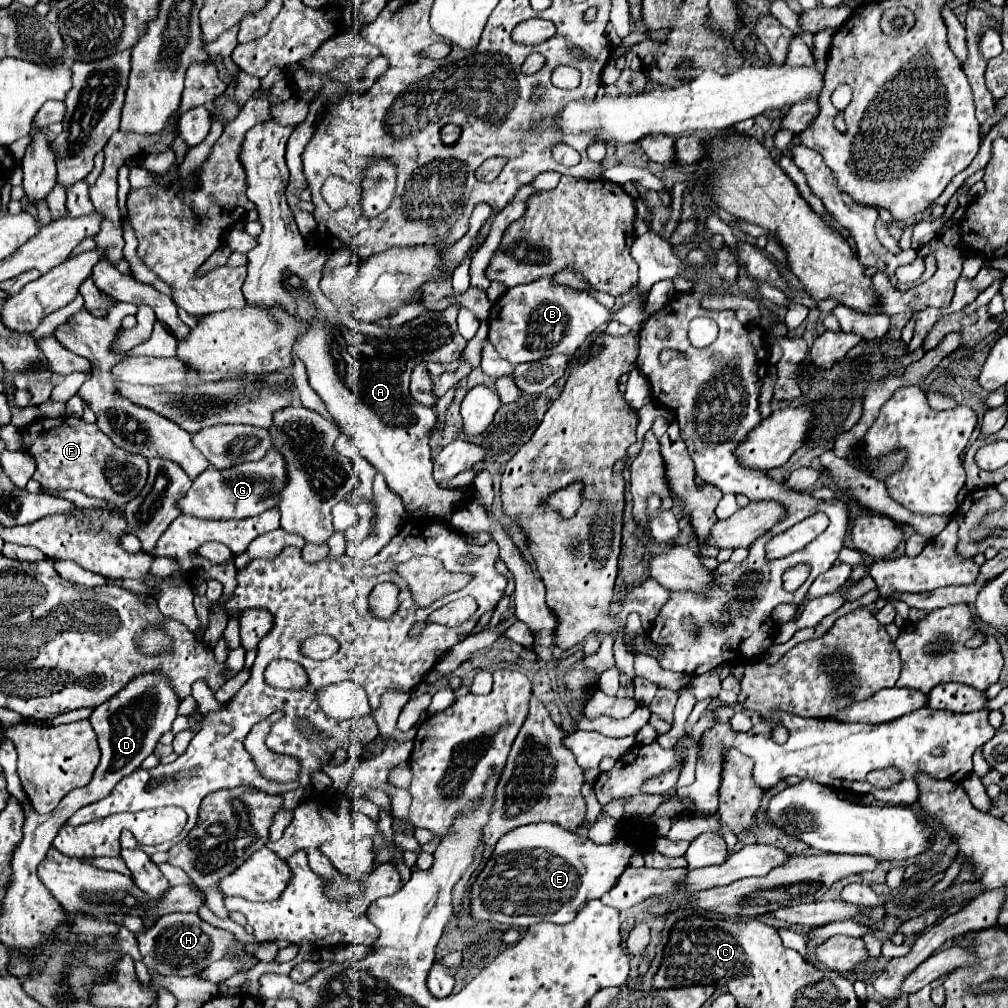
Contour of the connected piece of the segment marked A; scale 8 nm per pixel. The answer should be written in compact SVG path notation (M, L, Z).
M273 120L261 122L253 126L241 144L241 164L247 174L247 198L255 204L259 212L259 222L263 232L257 238L257 246L249 250L249 264L247 264L247 278L243 282L243 296L249 306L257 306L269 310L269 306L281 306L287 314L297 314L303 322L307 322L305 334L295 340L293 354L303 360L309 376L309 386L323 398L331 416L347 430L353 444L359 452L385 476L389 490L393 490L405 504L405 510L425 508L427 514L439 522L449 522L451 516L467 502L469 494L465 490L465 498L451 498L453 494L463 496L463 490L441 490L433 480L433 466L431 466L431 452L429 452L429 432L435 424L437 416L433 408L421 406L409 394L409 378L411 370L421 362L455 362L461 358L467 340L457 332L457 312L459 306L451 306L441 314L425 314L419 316L401 328L379 326L375 324L375 334L371 338L367 334L359 334L349 330L337 316L335 306L323 296L319 290L319 280L323 276L323 264L327 260L325 250L305 250L305 240L297 230L293 220L293 212L287 204L285 190L289 184L289 168L285 164L285 146L291 136L291 128L285 128Z

